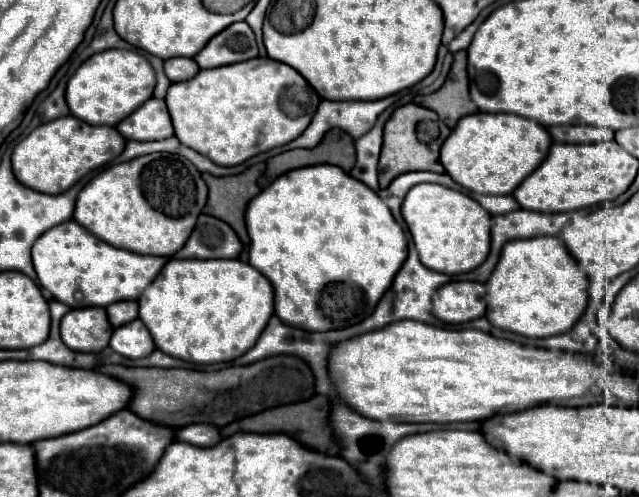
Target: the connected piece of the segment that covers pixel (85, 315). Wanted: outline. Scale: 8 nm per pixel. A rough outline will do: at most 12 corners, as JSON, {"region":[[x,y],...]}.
{"region":[[76,308],[60,336],[74,352],[100,352],[112,326],[104,308]]}

